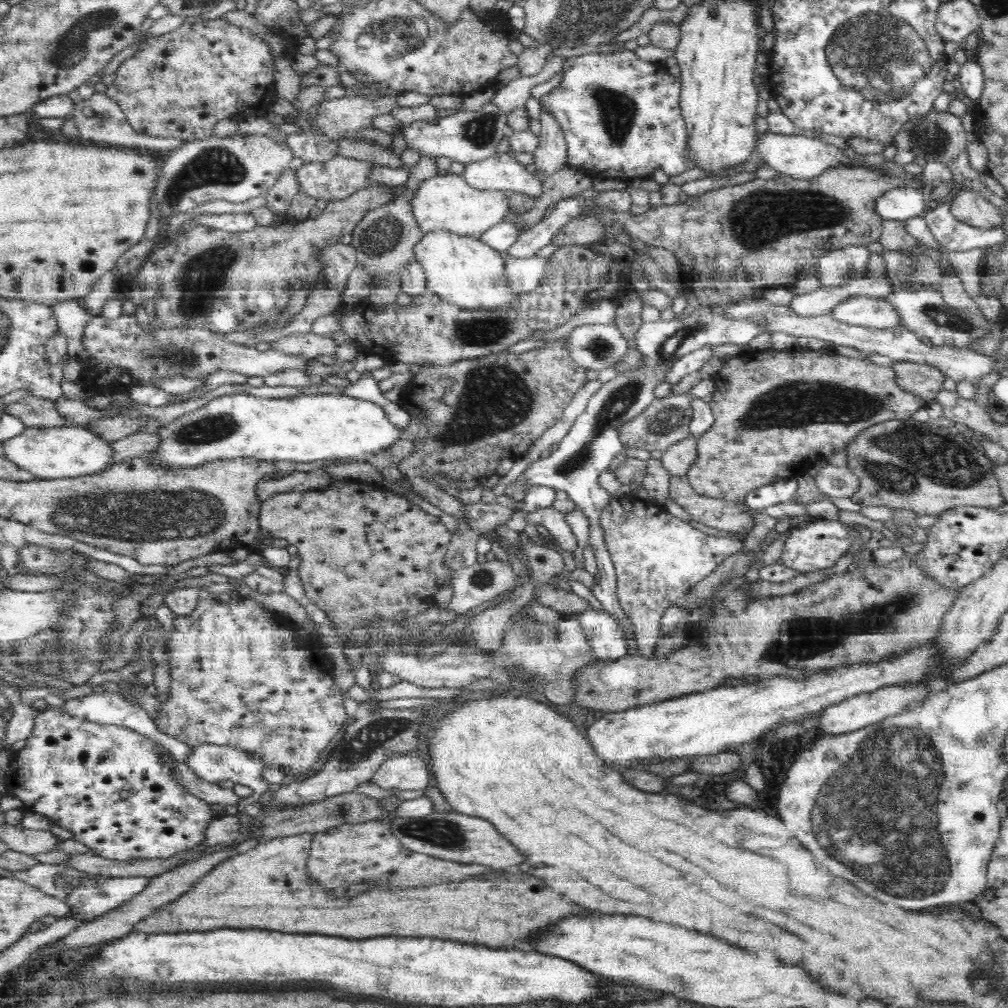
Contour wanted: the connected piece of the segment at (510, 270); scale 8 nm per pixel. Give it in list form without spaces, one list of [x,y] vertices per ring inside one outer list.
[[[538,255],[532,258],[503,257],[508,286],[518,295],[536,290],[548,276],[548,258]]]

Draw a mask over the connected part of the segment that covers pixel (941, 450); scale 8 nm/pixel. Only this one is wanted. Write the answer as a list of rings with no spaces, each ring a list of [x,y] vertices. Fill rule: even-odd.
[[[892,419],[876,424],[876,426],[869,426],[866,430],[861,430],[860,434],[853,438],[853,441],[844,448],[847,454],[847,465],[852,473],[856,475],[859,480],[859,489],[851,496],[852,501],[857,502],[863,506],[886,506],[886,508],[904,510],[910,509],[919,515],[939,515],[946,510],[956,509],[956,506],[978,506],[980,508],[997,509],[999,506],[1005,504],[1001,498],[1001,490],[999,489],[998,479],[991,475],[990,472],[990,459],[986,458],[980,450],[976,450],[964,436],[960,433],[953,434],[948,429],[938,427],[937,425],[929,422],[920,422],[914,419]]]

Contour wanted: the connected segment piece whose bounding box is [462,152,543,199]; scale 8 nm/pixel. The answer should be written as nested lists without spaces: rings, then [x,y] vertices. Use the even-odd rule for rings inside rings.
[[[510,152],[470,162],[464,166],[462,176],[478,190],[520,192],[535,199],[543,192],[543,184],[538,182],[536,175],[526,171]]]

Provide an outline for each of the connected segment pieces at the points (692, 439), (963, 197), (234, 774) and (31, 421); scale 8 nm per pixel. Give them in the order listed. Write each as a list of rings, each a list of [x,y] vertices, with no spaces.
[[[690,434],[678,444],[666,448],[662,451],[661,461],[664,469],[668,470],[670,478],[686,477],[688,470],[693,466],[697,458],[697,441],[696,436]]]
[[[979,185],[964,187],[950,201],[951,213],[962,222],[978,228],[1003,226],[1003,213],[985,196]]]
[[[208,743],[195,746],[185,763],[194,774],[206,782],[231,780],[234,784],[244,784],[244,786],[252,788],[253,793],[249,797],[240,798],[237,805],[239,813],[244,811],[245,806],[258,802],[260,796],[270,788],[263,777],[263,770],[266,768],[263,762],[257,757],[252,757],[252,754],[244,753],[243,750],[233,748],[233,746],[218,746]]]
[[[28,395],[14,404],[4,407],[4,413],[19,418],[28,428],[52,428],[71,424],[56,409],[55,402],[41,397]]]

